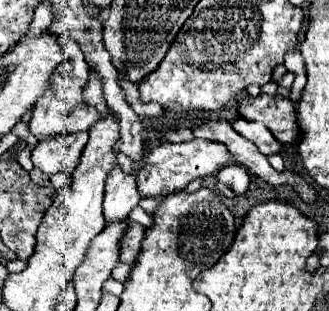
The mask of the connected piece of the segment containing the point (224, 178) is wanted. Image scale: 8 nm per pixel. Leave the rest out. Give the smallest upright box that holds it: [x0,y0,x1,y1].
[216,164,250,194]

